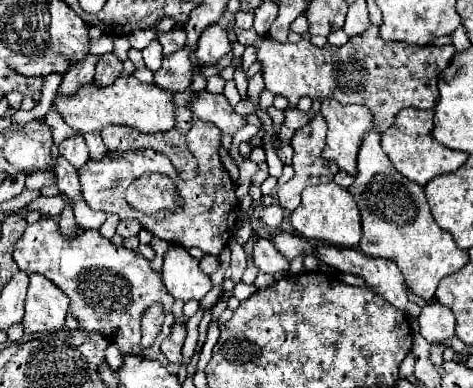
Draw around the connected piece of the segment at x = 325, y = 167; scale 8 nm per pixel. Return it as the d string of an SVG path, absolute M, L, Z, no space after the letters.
M318 112L306 126L302 126L300 130L294 132L292 136L292 142L290 146L294 148L294 158L292 158L292 166L294 166L294 178L290 182L286 182L284 186L278 188L278 202L282 208L286 208L288 212L296 210L298 204L300 204L300 192L310 186L310 184L322 184L322 182L330 182L336 172L338 172L338 166L334 162L326 162L320 154L322 154L325 146L327 123L324 120L324 116Z

